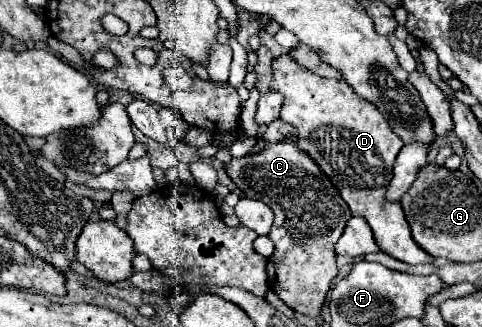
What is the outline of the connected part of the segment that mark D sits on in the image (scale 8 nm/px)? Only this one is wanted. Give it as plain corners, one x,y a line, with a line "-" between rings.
287,54
275,58
271,90
285,96
281,120
295,128
299,138
297,146
307,150
307,154
339,188
351,214
367,220
381,252
411,266
427,262
433,264
433,256
421,250
411,238
401,204
391,204
385,200
395,156
403,148
403,142
391,132
387,118
373,104
367,104
367,100
355,96
343,80
311,74

